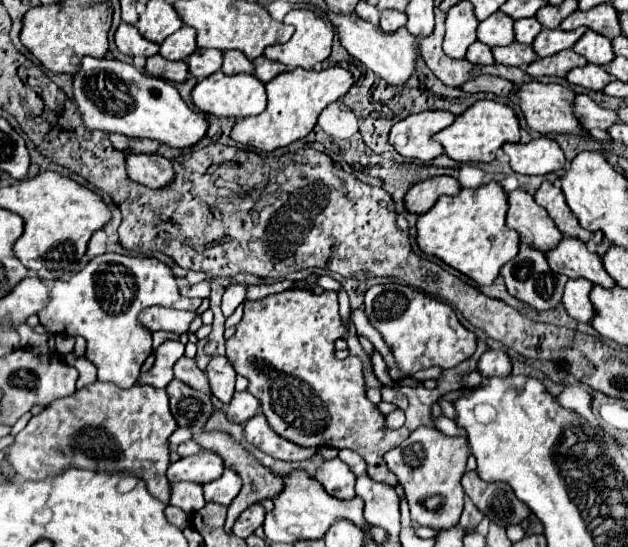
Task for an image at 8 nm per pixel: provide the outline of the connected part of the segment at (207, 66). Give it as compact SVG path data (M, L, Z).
M196 49L188 57L188 67L196 79L204 79L204 77L220 71L222 53L218 49Z

